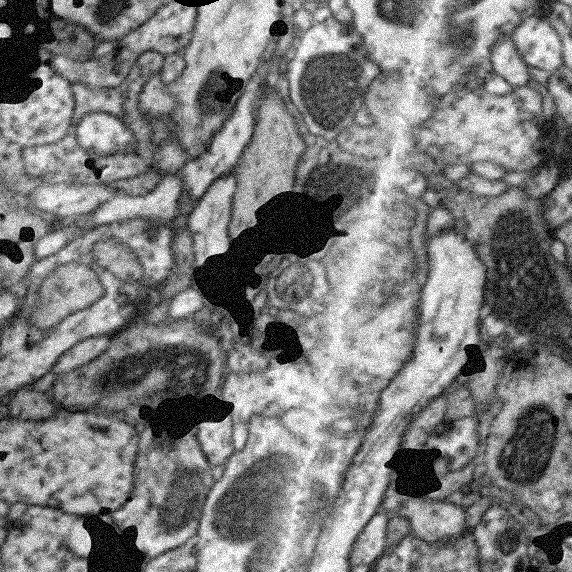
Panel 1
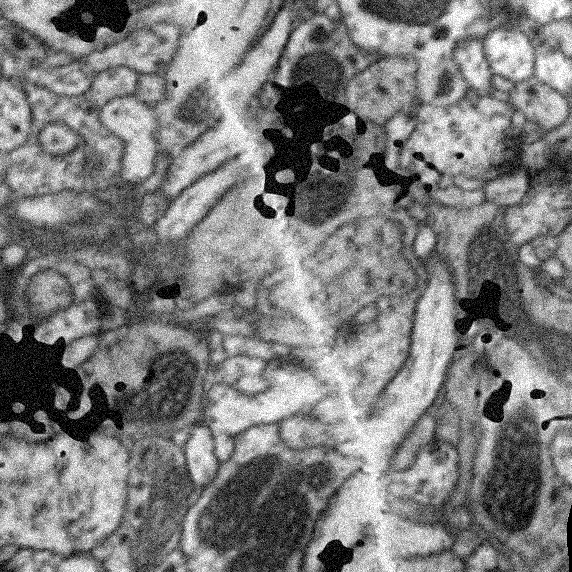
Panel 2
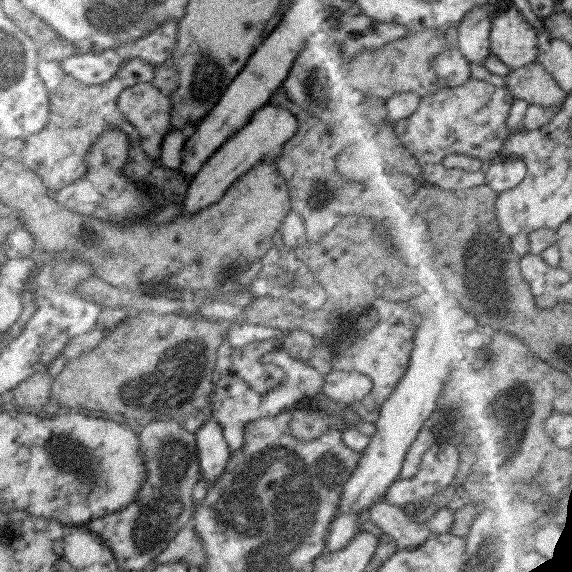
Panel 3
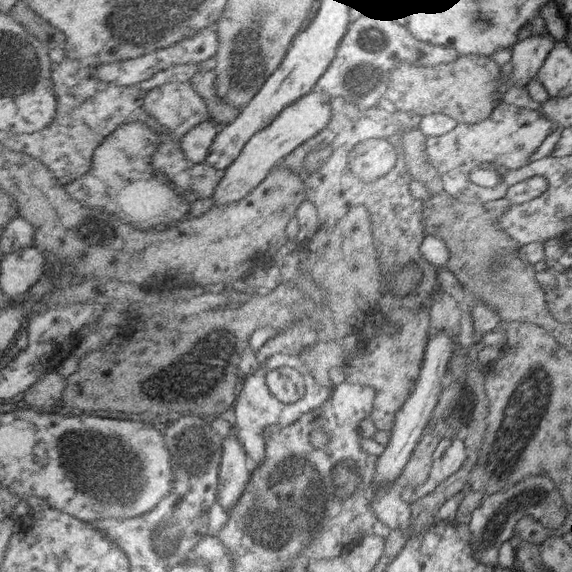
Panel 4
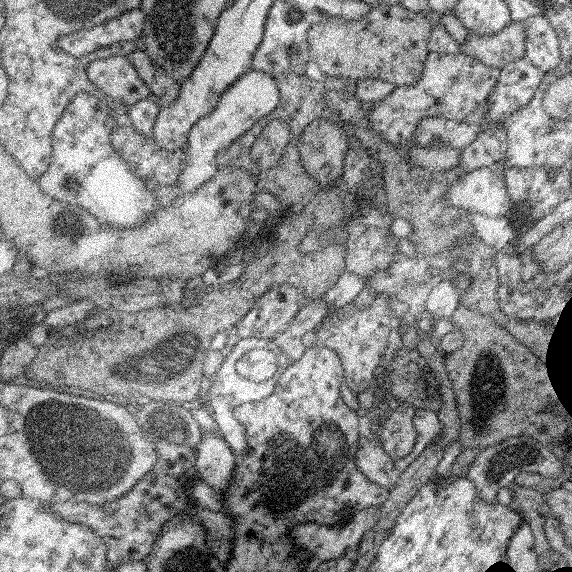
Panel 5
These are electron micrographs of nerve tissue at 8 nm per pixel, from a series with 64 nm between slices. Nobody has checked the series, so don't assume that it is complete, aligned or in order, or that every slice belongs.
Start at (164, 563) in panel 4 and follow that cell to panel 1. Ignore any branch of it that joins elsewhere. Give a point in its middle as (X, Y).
(175, 476)

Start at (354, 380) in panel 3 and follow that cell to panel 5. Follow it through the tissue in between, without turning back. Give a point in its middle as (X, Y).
(303, 445)

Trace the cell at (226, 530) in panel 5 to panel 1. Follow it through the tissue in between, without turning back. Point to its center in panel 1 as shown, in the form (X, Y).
(184, 559)

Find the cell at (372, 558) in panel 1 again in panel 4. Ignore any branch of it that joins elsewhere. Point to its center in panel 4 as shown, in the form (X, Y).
(347, 571)

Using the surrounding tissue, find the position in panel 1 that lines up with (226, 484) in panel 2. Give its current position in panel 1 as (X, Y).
(247, 476)

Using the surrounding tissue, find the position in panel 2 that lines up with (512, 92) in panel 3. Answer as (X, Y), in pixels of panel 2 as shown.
(512, 104)

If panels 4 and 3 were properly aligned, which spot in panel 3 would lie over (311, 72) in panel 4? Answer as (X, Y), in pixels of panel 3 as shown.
(277, 76)

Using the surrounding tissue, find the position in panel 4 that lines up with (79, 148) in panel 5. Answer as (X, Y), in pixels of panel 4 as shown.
(122, 164)

